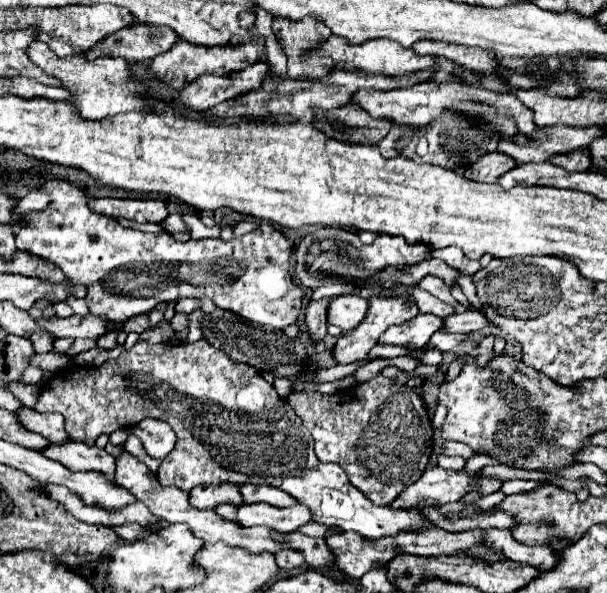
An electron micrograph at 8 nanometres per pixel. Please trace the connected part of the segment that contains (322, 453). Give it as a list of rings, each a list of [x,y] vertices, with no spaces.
[[[378,374],[376,378],[352,386],[336,394],[320,392],[294,392],[286,398],[302,424],[314,438],[314,450],[320,462],[336,462],[344,468],[350,482],[366,494],[374,504],[388,506],[408,484],[414,484],[426,472],[434,452],[434,430],[422,398],[408,386],[398,384],[394,378]]]

